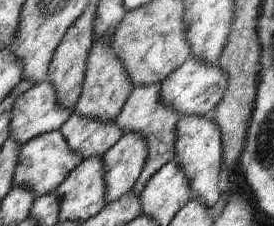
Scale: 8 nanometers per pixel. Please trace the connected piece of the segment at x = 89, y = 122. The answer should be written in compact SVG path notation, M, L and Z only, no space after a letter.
M74 113L60 131L70 150L76 152L82 160L92 156L102 157L124 135L115 120L105 122Z

